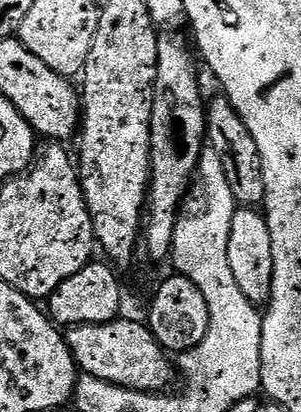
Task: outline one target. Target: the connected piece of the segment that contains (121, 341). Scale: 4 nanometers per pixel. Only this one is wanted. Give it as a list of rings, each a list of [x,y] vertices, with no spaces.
[[[119,319],[103,325],[76,325],[65,334],[79,370],[87,377],[104,379],[125,389],[161,394],[174,381],[176,365],[171,354],[152,335],[149,324]]]

